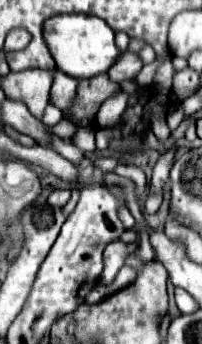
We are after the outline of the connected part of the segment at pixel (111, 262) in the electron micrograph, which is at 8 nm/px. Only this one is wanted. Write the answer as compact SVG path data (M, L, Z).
M114 241L114 243L108 243L106 249L104 249L104 271L100 275L100 283L102 285L110 285L116 277L116 273L120 271L120 267L124 265L124 259L126 259L126 253L132 253L138 245L136 243L122 243L122 241Z

